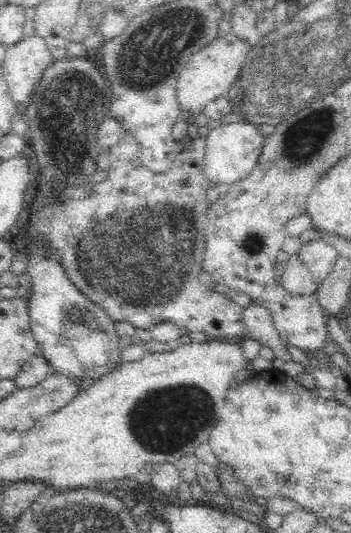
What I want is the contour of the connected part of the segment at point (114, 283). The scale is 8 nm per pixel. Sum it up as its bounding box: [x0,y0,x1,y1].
[25,131,247,340]

